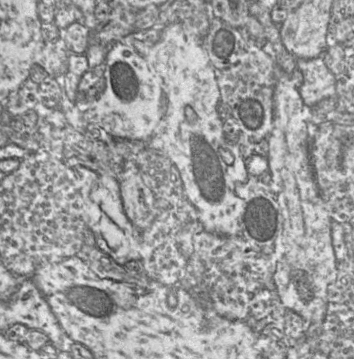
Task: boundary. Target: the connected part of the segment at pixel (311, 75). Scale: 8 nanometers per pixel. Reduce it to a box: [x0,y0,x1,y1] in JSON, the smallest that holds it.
[297,56,337,107]

